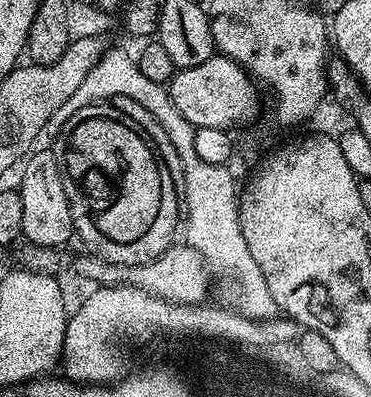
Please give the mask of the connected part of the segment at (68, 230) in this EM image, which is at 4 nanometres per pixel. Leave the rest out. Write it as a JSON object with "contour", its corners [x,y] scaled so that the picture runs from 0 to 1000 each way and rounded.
{"contour":[[[140,375],[86,380],[59,416],[62,438],[49,479],[62,504],[59,597],[86,620],[164,625],[164,617],[199,592],[189,514],[170,481],[167,448],[159,443],[156,408]]]}

